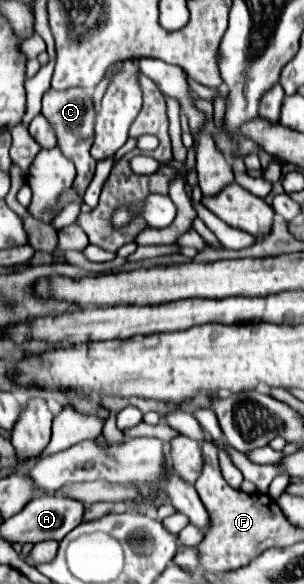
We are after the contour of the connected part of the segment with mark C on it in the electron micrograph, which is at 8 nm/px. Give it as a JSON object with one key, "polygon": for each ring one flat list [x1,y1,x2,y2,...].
{"polygon":[[49,88,43,94,41,104,43,104,41,114,47,118,47,122,51,124,51,128,57,134,57,148,77,168,77,178,75,178,73,188,77,188,77,192,81,192,81,196,83,196,95,174,95,160,89,150,91,150,91,140,93,140,93,124,95,124,97,108,95,108,91,96,87,96,87,92,83,88,67,88,67,92,57,92,57,90]]}

